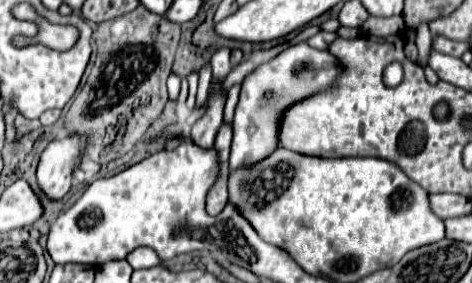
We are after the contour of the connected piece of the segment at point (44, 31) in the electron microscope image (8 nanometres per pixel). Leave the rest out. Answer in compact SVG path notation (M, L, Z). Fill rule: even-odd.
M20 5L16 7L16 17L20 17L20 19L32 19L32 21L36 21L40 25L38 37L28 38L22 35L14 37L13 45L16 45L18 48L30 44L42 44L46 45L46 47L52 47L52 49L58 49L58 51L66 51L78 39L78 31L74 27L70 27L70 25L52 25L52 23L40 19L38 15L32 15L32 17L20 15Z

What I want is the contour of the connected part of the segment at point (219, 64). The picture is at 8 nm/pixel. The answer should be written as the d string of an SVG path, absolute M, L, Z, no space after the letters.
M222 47L214 57L212 57L212 61L210 61L210 65L212 65L212 79L226 79L226 75L228 75L228 71L232 69L230 67L230 49L226 49L226 47Z

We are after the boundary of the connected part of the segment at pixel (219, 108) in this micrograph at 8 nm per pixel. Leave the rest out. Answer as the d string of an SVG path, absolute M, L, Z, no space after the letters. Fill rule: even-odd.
M218 83L218 85L214 85L214 95L210 95L206 113L192 125L190 137L196 145L202 145L202 147L214 145L214 137L216 137L220 125L222 125L224 101L226 99L222 99L222 83Z

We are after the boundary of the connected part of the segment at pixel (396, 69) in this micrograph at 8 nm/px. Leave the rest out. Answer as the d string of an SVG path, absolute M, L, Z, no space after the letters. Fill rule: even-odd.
M400 63L390 64L383 73L383 81L388 87L398 86L403 79L403 69Z

